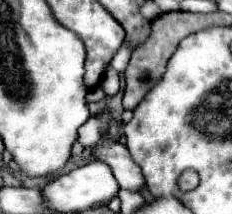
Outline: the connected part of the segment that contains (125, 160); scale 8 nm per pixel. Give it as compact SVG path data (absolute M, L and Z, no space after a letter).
M95 114L91 116L81 128L79 128L79 142L83 148L91 150L97 160L103 160L111 166L111 172L115 174L121 188L127 190L141 190L145 186L141 168L133 162L129 150L121 142L113 142L107 134L111 122L111 114Z

